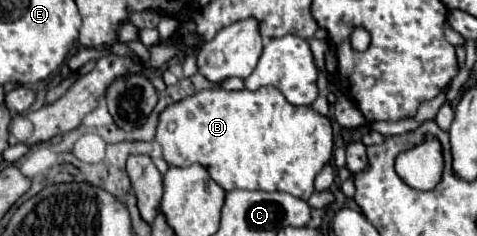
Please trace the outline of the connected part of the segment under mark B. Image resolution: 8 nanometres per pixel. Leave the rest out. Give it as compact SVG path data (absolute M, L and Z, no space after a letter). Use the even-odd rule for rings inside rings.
M268 85L256 91L224 91L204 89L170 107L160 115L156 141L162 145L164 159L174 167L188 167L200 163L208 175L224 189L248 189L248 191L286 191L294 197L308 201L314 193L314 177L324 165L332 161L332 125L328 117L316 113L310 107L298 107L284 99L284 95Z

